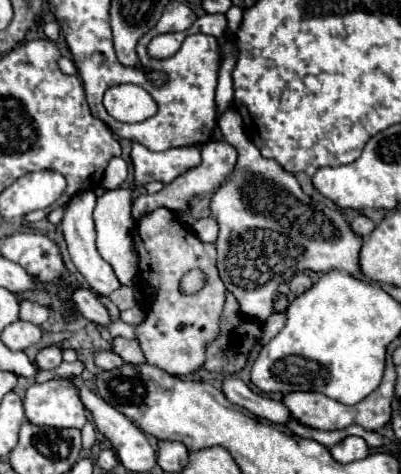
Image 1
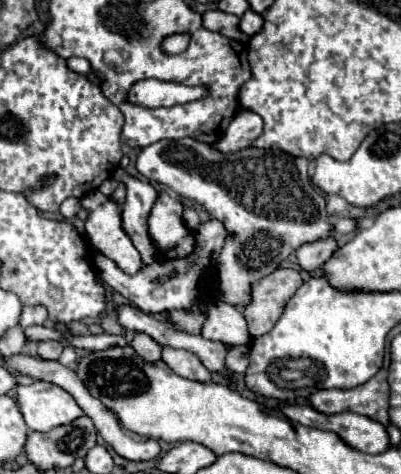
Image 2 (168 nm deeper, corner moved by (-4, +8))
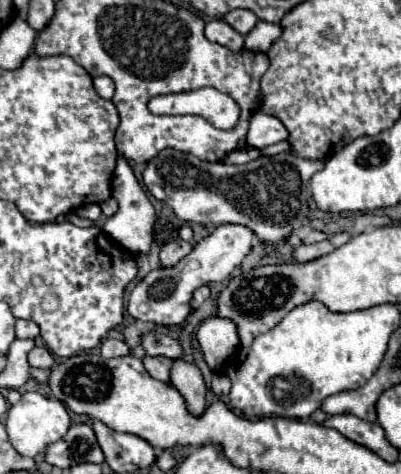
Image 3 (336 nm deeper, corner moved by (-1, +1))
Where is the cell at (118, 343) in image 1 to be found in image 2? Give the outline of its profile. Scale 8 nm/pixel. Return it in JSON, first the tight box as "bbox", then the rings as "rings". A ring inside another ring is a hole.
{"bbox":[131,334,163,362],"rings":[[[137,334],[133,338],[131,346],[147,362],[159,362],[161,360],[161,350],[163,348],[159,344],[155,344],[155,340],[151,340],[151,336],[147,336],[147,334]]]}

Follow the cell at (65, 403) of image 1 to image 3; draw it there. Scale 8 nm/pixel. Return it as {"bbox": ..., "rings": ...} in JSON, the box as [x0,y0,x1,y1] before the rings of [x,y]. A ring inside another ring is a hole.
{"bbox":[6,391,70,457],"rings":[[[28,391],[22,395],[22,399],[10,407],[8,411],[8,419],[6,419],[6,431],[8,431],[8,437],[12,441],[12,445],[16,447],[16,451],[20,455],[26,455],[26,457],[36,457],[38,453],[44,453],[44,449],[62,439],[70,427],[70,413],[66,409],[66,405],[58,399],[50,399],[50,397],[44,397],[36,391]]]}

